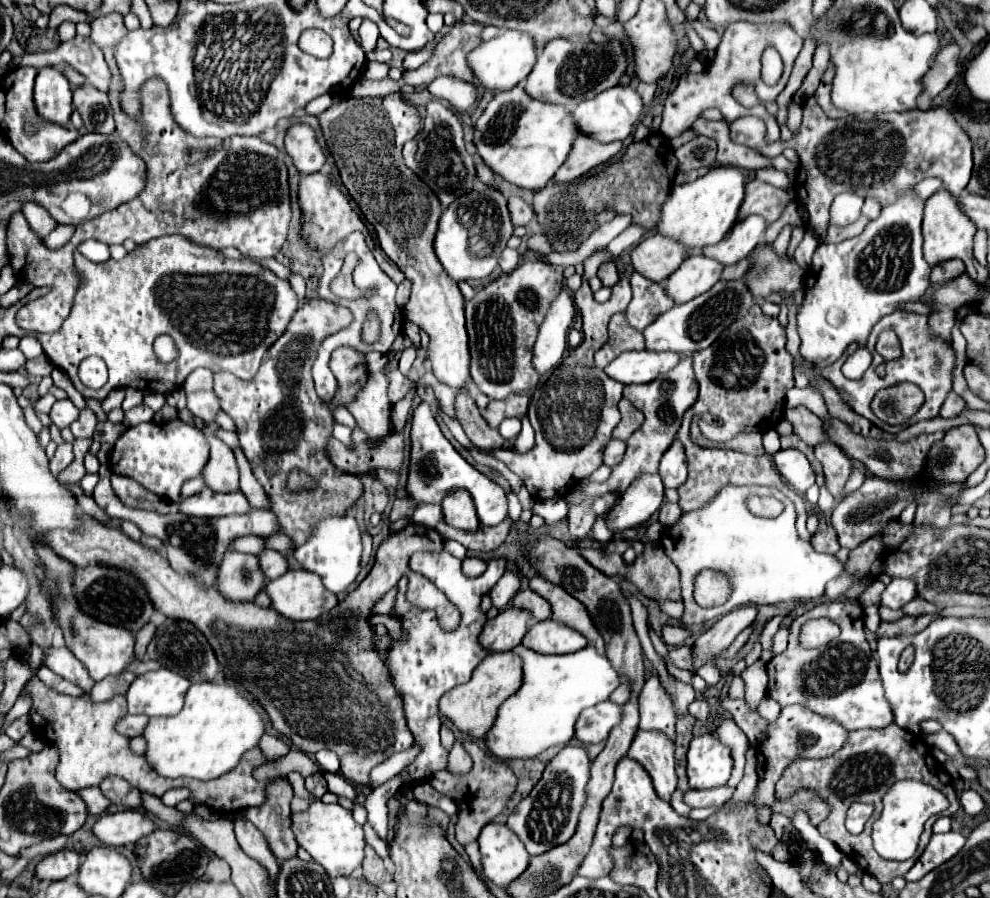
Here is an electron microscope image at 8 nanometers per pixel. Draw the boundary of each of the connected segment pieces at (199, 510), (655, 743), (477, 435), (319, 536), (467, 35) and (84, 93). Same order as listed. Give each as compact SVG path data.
M204 488L202 492L188 496L180 502L180 512L186 516L198 516L198 518L218 518L218 516L230 516L230 514L248 514L252 510L248 498L238 490L230 494L214 492L210 488Z
M640 730L634 736L634 742L628 750L628 758L638 760L650 774L654 788L662 800L670 802L672 792L676 790L676 772L674 772L674 744L660 730Z
M466 388L456 392L454 406L456 406L456 420L462 424L466 436L472 440L472 444L476 448L482 448L482 450L502 448L504 438L500 436L500 432L496 428L490 428L486 424L486 420L482 418L476 402L472 400L472 396Z
M354 516L322 520L314 528L312 538L294 550L294 558L306 570L318 574L322 578L324 586L334 594L344 592L360 574L360 554L362 554L362 542L360 542L360 530L358 530Z
M456 22L448 34L440 38L432 58L414 72L404 72L402 80L410 86L428 86L436 76L454 76L464 82L474 82L474 74L466 64L466 52L480 44L478 22Z
M86 82L72 92L72 102L80 112L84 128L88 132L100 132L100 134L114 132L114 118L108 94L96 90Z

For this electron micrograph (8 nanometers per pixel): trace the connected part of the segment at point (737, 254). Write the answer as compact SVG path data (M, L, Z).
M748 216L746 220L736 222L730 234L720 240L720 244L706 246L702 254L718 260L724 266L736 264L762 242L764 230L766 230L766 222L760 216Z

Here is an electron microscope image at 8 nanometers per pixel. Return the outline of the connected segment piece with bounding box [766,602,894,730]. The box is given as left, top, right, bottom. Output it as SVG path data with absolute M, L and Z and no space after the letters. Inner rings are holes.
M824 602L814 606L810 612L796 616L788 628L786 652L774 656L766 664L766 672L770 676L768 696L772 696L780 706L806 706L824 718L840 722L846 730L886 728L894 722L892 708L884 698L876 662L870 656L870 646L864 636L862 610L850 602ZM810 618L832 618L840 626L840 636L820 648L800 648L798 632L800 626Z

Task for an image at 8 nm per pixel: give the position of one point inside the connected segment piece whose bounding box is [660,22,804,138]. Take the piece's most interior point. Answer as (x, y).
(737, 60)

